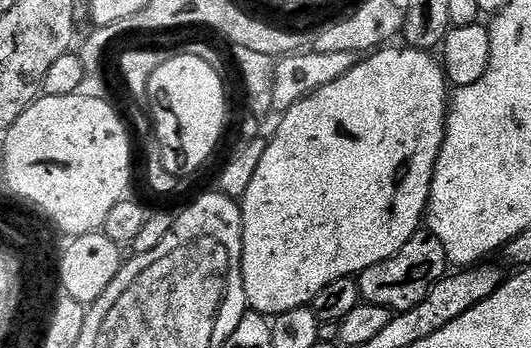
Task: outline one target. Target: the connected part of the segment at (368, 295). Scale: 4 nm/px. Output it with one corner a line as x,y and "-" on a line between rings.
418,230
407,242
407,246
399,250
399,254
387,258
387,262
375,262
375,266
363,270
356,277
356,282
364,303
383,306
390,313
396,314
411,310
419,302
423,302
429,291
447,275
449,267
443,242
439,242
439,238
435,238
428,230

